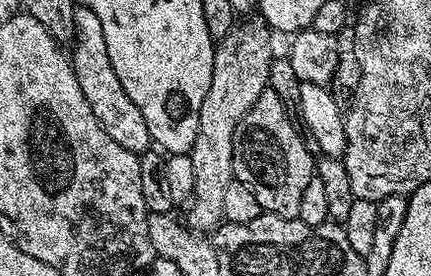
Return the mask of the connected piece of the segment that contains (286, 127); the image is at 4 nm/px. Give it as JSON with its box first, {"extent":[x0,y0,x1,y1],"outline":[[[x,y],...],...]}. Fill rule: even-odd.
{"extent":[233,86,315,216],"outline":[[[270,86],[270,87],[268,87],[268,88],[266,88],[266,89],[265,89],[265,92],[264,92],[264,93],[263,93],[263,94],[259,94],[259,98],[258,98],[258,99],[257,99],[257,101],[256,101],[256,102],[255,102],[255,106],[251,106],[251,110],[247,110],[247,114],[246,114],[246,115],[245,115],[245,117],[244,117],[244,118],[243,118],[243,122],[239,122],[239,126],[238,126],[238,127],[237,127],[237,129],[236,129],[236,130],[235,130],[235,154],[234,154],[234,155],[233,155],[233,174],[234,174],[234,177],[236,177],[236,179],[238,179],[238,180],[241,180],[241,181],[243,181],[243,182],[244,182],[244,183],[245,183],[245,184],[247,184],[247,185],[249,185],[249,188],[250,188],[250,189],[251,189],[251,190],[255,190],[255,199],[257,199],[257,201],[258,201],[258,202],[259,202],[259,206],[260,206],[260,207],[261,207],[261,210],[262,210],[262,213],[265,213],[265,214],[276,214],[276,215],[278,215],[278,216],[289,216],[289,215],[290,215],[290,214],[293,214],[293,213],[296,213],[296,211],[297,211],[297,200],[298,200],[298,199],[299,199],[299,198],[303,198],[303,190],[307,190],[307,182],[311,182],[311,181],[312,181],[312,180],[314,180],[314,178],[315,178],[315,156],[314,156],[314,153],[312,153],[312,152],[310,152],[310,151],[309,151],[309,146],[308,146],[308,143],[307,143],[307,140],[306,140],[306,137],[305,137],[305,136],[304,136],[304,135],[302,135],[302,133],[301,133],[301,132],[300,132],[300,131],[299,131],[299,128],[298,128],[298,125],[297,125],[297,124],[296,124],[296,123],[295,123],[295,120],[294,120],[294,124],[295,124],[295,125],[293,125],[293,120],[292,120],[292,118],[291,118],[291,117],[289,117],[289,108],[288,108],[288,106],[287,106],[287,105],[285,105],[285,100],[284,100],[284,98],[283,98],[283,97],[281,97],[281,96],[280,96],[280,94],[279,94],[279,93],[277,93],[277,92],[276,92],[276,90],[275,90],[275,88],[276,88],[276,87],[273,87],[273,86]]]}

